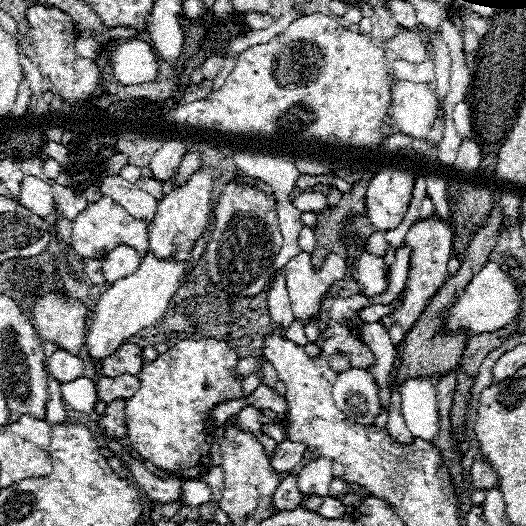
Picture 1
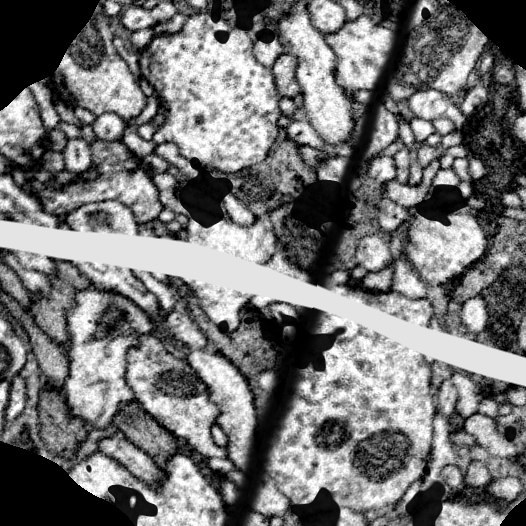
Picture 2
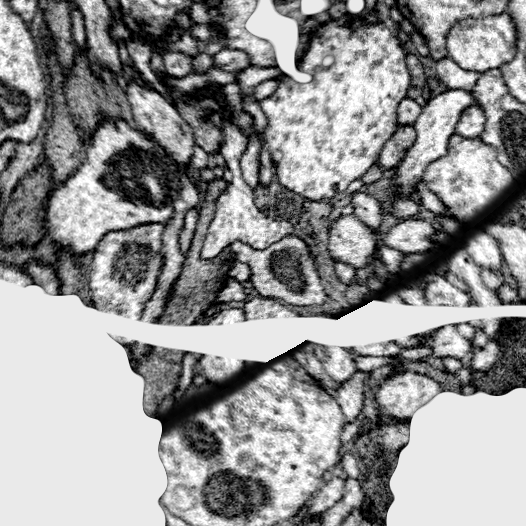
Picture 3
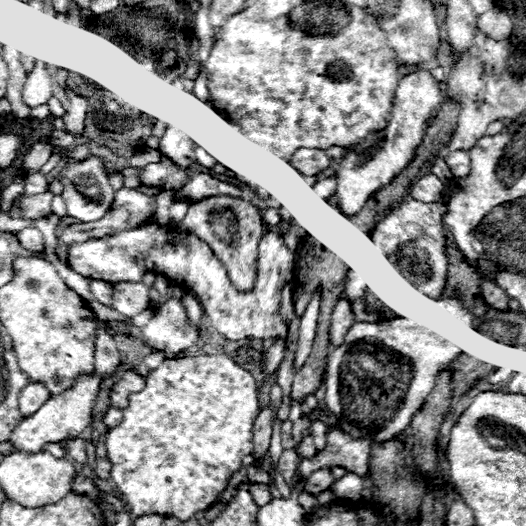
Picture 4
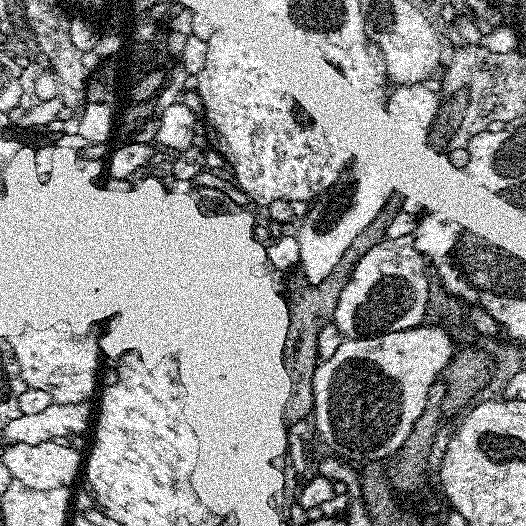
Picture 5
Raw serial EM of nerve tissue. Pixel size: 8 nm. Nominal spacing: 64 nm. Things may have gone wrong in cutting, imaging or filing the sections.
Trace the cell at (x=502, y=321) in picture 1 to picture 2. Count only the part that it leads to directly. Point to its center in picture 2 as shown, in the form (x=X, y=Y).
(x=104, y=323)

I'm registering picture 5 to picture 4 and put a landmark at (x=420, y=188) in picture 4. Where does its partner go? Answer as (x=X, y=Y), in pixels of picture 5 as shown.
(x=393, y=225)

